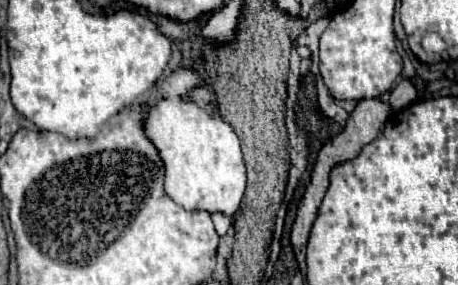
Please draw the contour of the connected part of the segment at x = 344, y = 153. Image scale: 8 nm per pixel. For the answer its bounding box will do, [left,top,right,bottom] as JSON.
[291,100,389,262]

